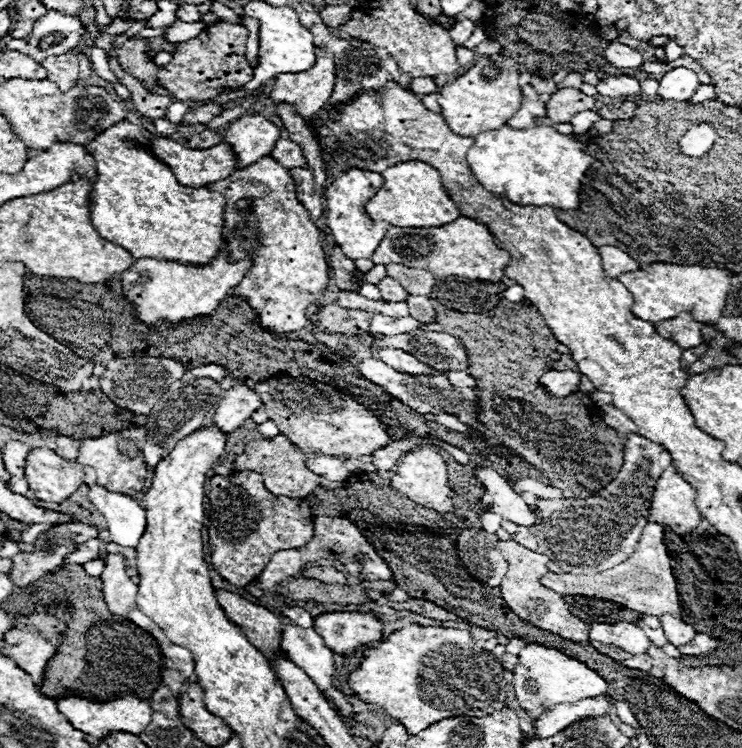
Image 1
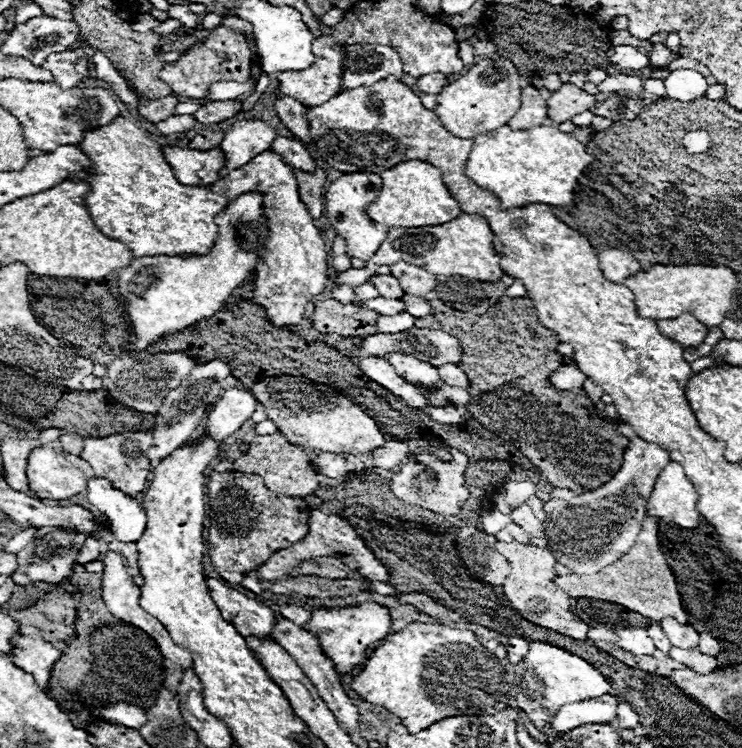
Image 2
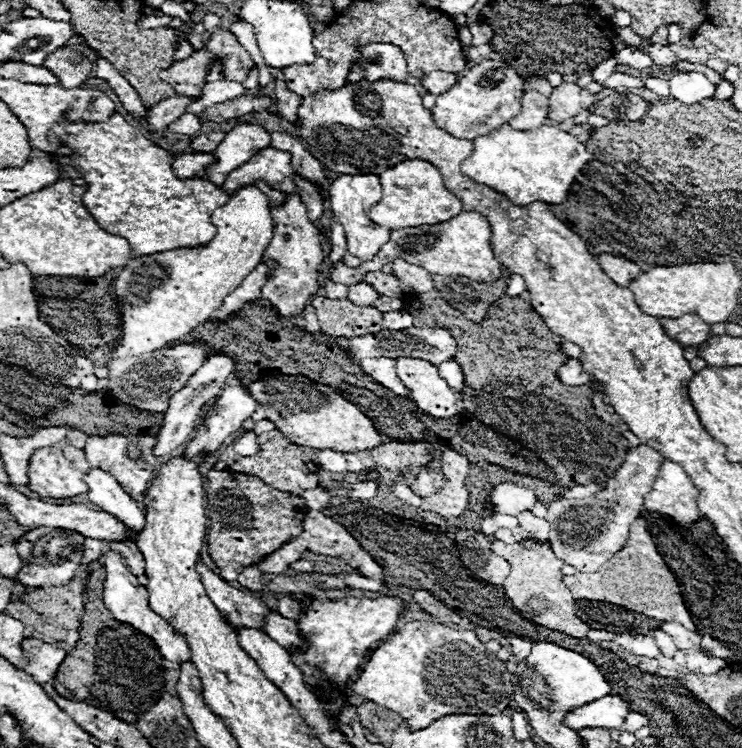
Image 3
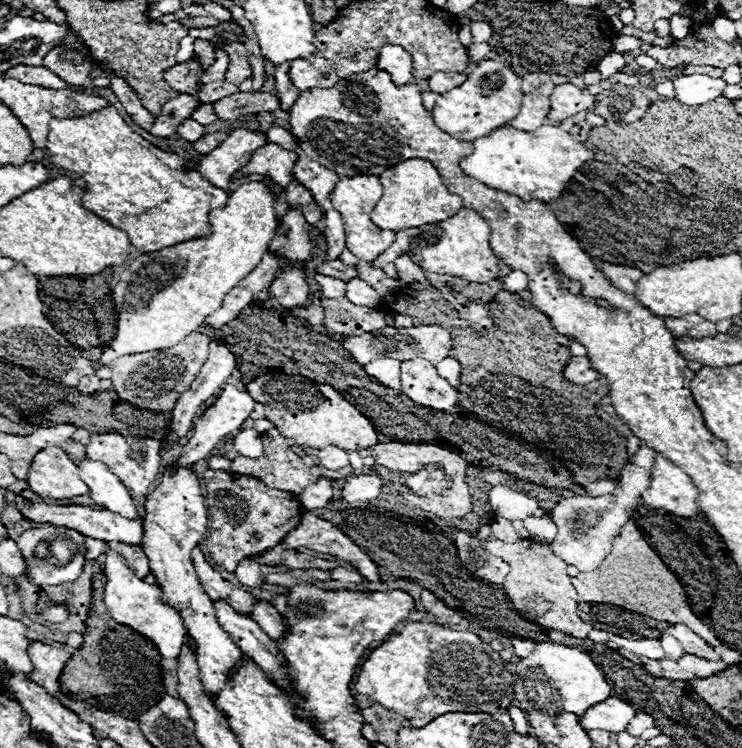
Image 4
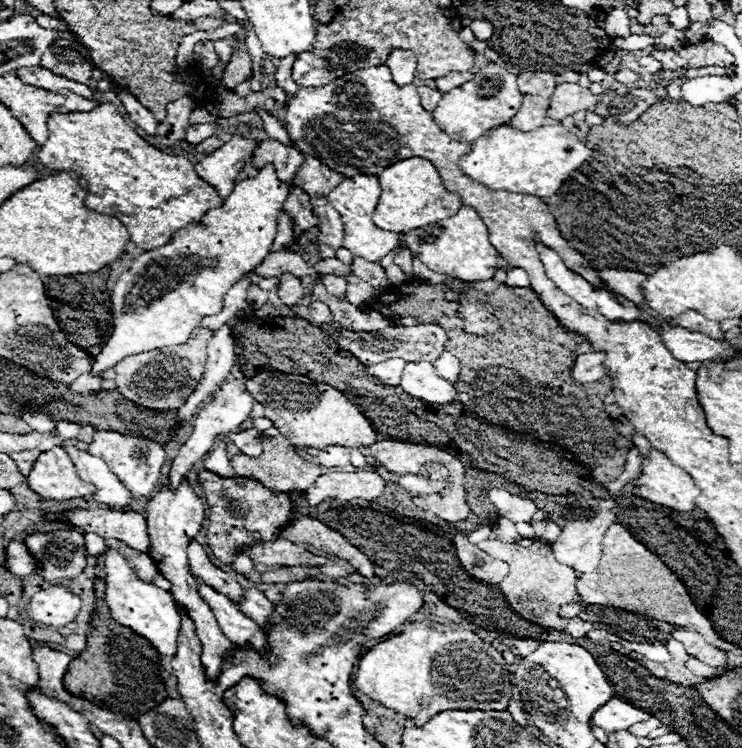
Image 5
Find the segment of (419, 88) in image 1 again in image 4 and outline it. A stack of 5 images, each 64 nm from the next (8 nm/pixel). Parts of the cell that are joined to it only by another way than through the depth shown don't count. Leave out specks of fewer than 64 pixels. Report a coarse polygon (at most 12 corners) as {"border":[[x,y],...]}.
{"border":[[436,72],[428,86],[436,94],[444,94],[466,80],[466,74]]}

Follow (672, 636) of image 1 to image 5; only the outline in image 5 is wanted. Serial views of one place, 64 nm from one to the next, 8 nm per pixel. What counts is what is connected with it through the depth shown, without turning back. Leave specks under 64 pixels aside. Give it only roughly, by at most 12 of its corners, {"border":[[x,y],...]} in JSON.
{"border":[[676,628],[672,636],[686,652],[710,666],[724,666],[726,654],[698,632]]}

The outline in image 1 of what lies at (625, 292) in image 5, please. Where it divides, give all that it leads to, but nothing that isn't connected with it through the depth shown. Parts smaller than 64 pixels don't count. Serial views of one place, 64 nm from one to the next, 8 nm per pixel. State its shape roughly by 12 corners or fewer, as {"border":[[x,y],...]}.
{"border":[[600,246],[604,272],[618,278],[638,262],[614,246]]}

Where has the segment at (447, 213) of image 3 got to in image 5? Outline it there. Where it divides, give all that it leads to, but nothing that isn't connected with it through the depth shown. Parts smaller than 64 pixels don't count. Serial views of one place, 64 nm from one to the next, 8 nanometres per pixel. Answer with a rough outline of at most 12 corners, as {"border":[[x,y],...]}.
{"border":[[406,158],[378,174],[378,228],[408,232],[454,216],[430,160]]}

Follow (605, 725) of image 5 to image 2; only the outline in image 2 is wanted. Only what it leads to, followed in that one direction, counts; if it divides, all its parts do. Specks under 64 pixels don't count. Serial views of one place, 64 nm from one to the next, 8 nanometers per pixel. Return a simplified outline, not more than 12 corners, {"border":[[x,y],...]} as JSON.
{"border":[[610,694],[564,704],[554,714],[554,732],[616,720]]}

